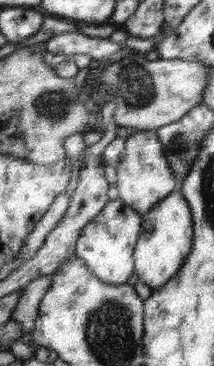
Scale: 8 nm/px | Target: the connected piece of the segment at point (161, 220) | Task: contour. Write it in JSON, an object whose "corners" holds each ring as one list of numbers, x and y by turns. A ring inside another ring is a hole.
{"corners":[[174,190,169,197,158,202,153,209,144,216,141,226,141,237,134,248,137,260,138,279,152,290,163,288,170,279,180,271,190,250,193,249,193,216,188,200,180,190]]}

